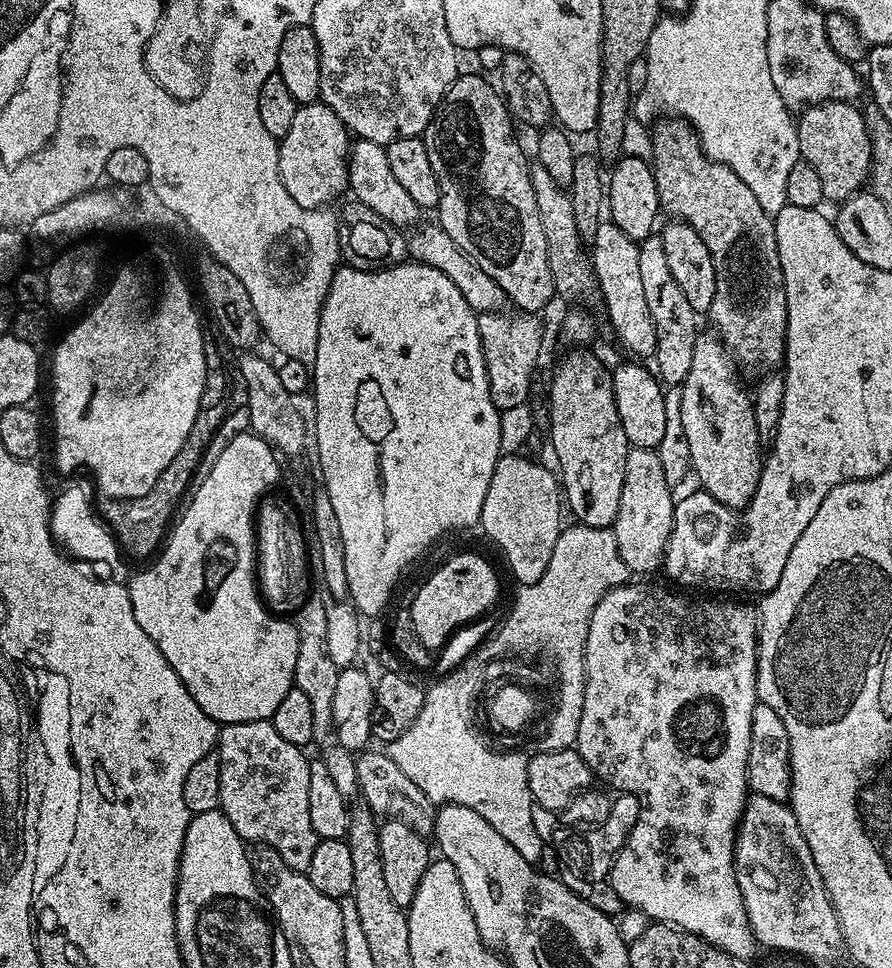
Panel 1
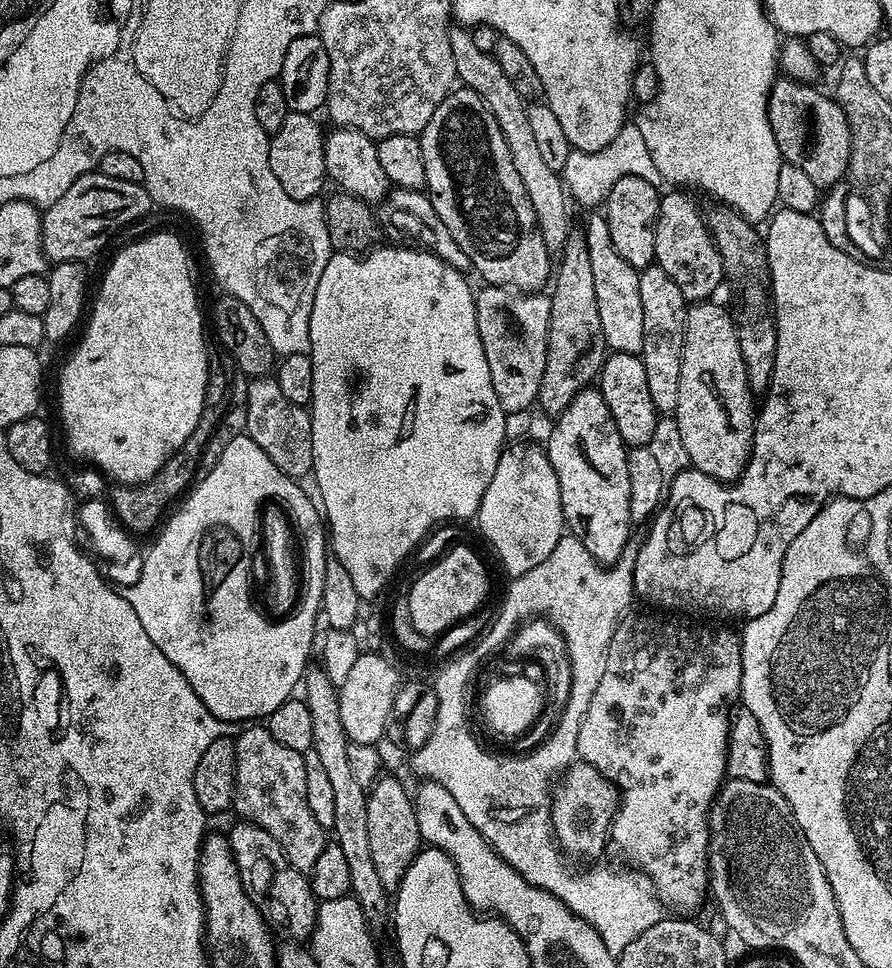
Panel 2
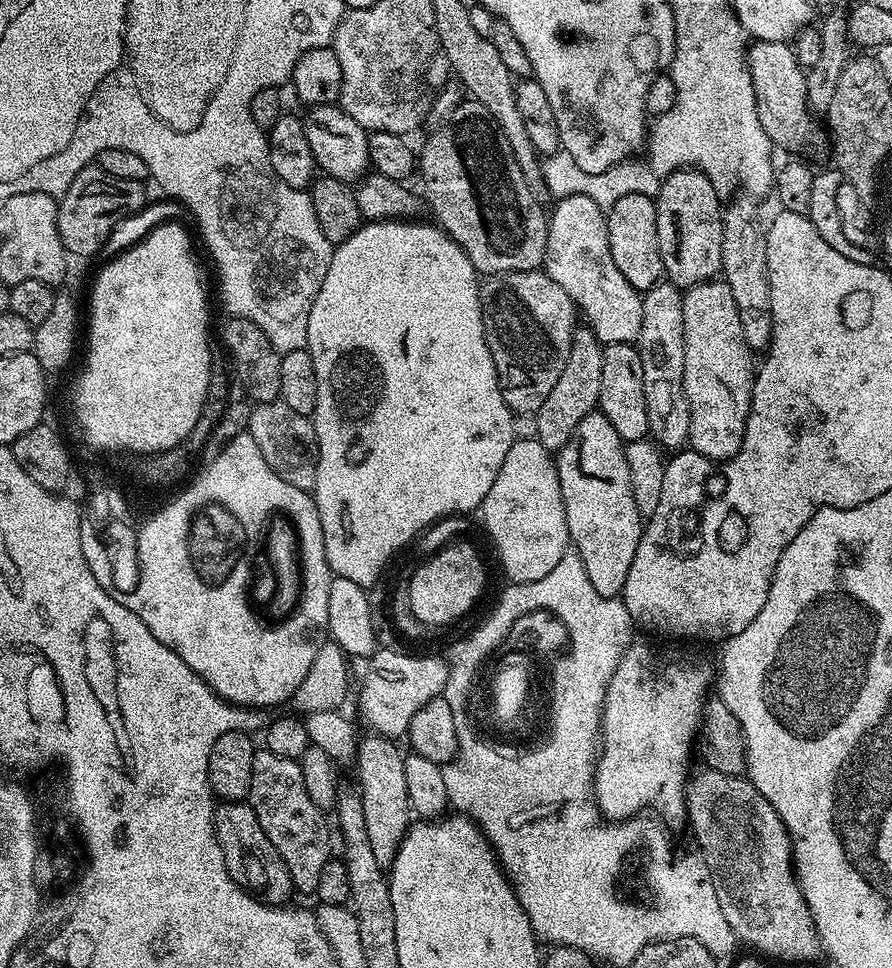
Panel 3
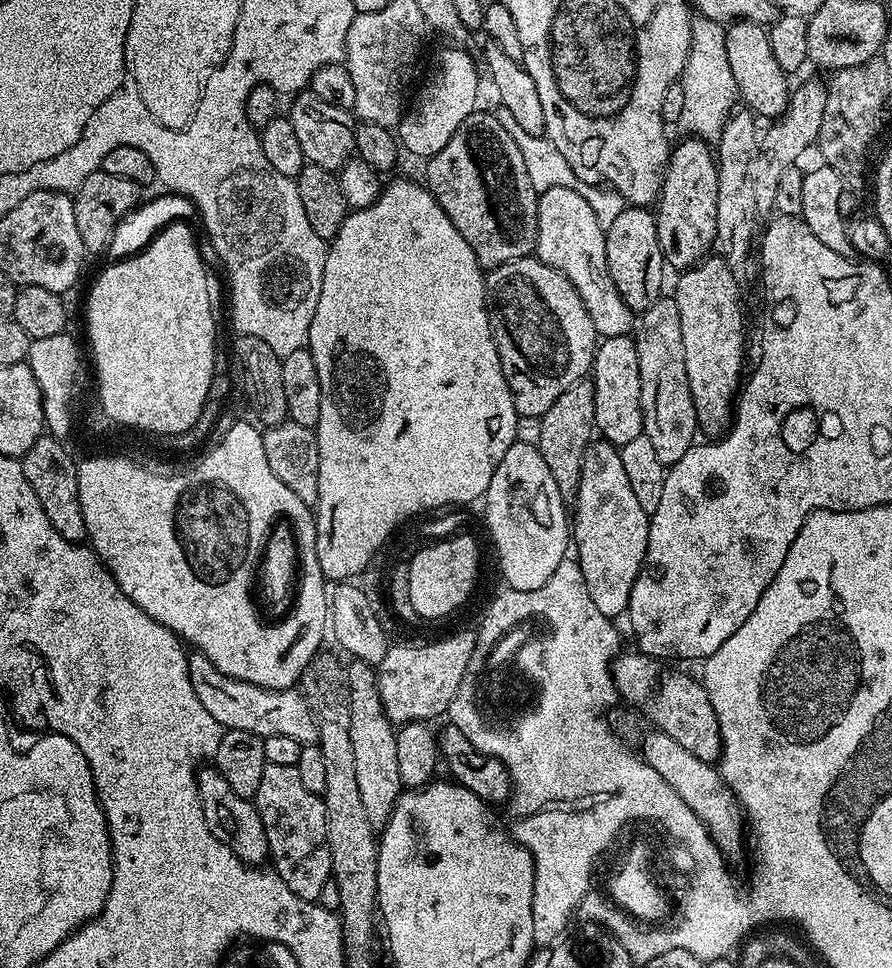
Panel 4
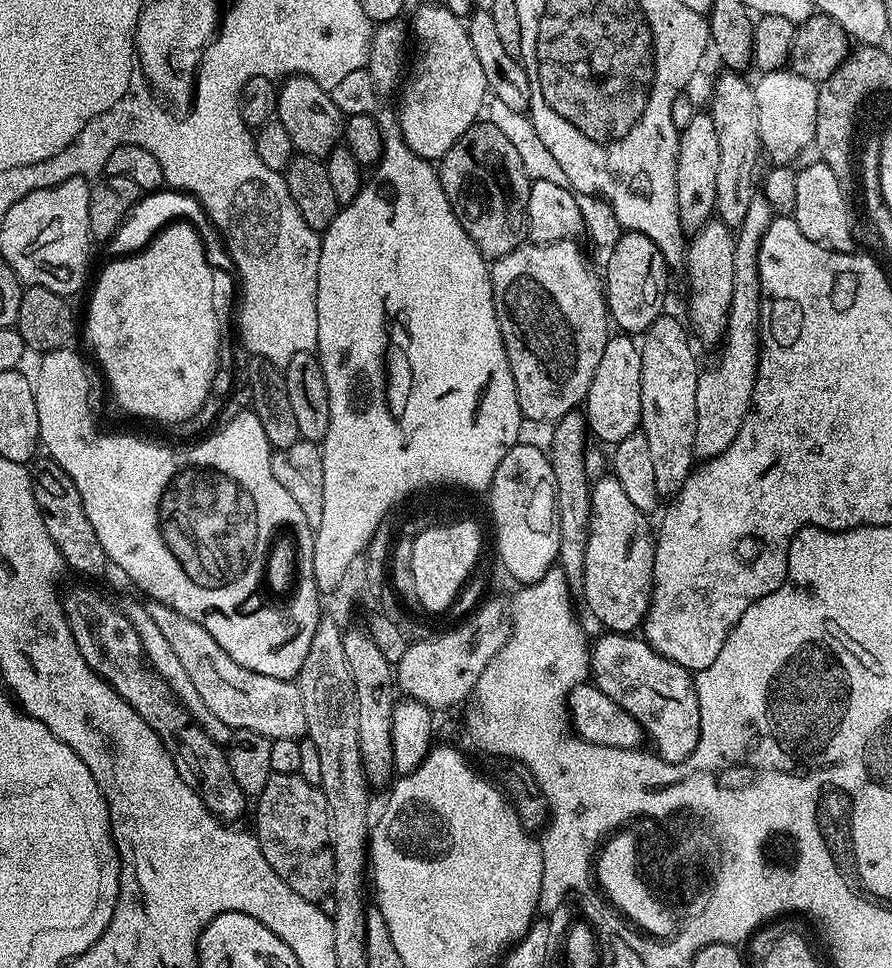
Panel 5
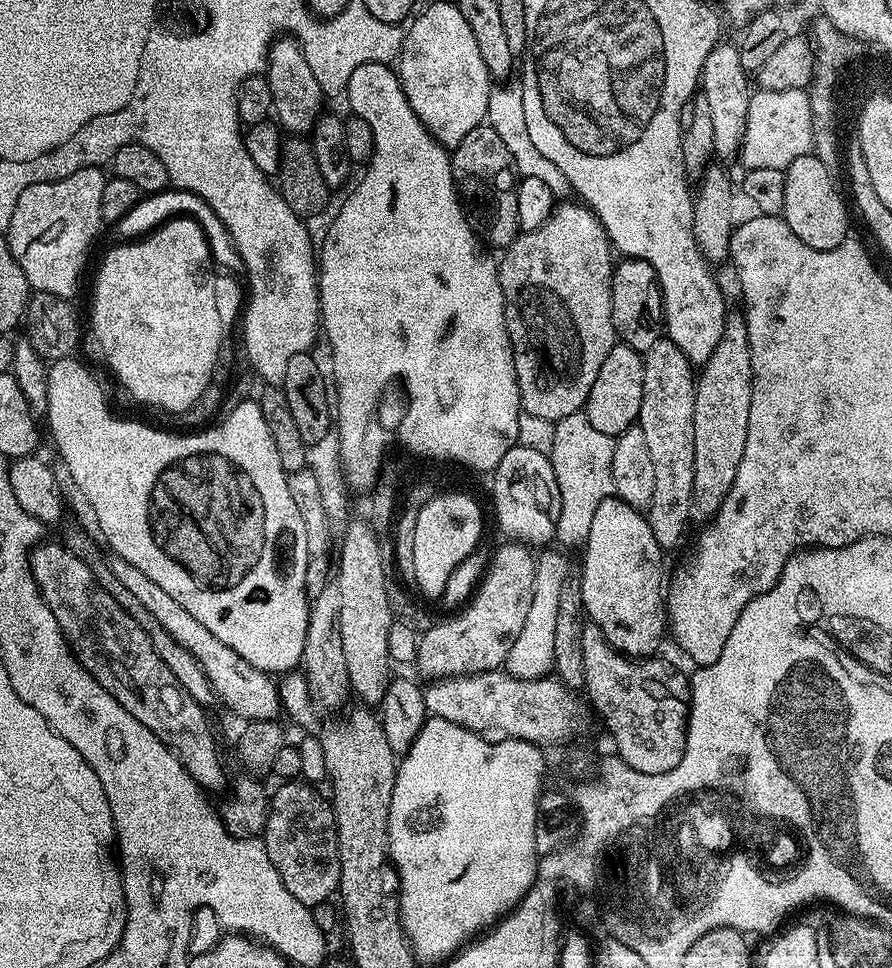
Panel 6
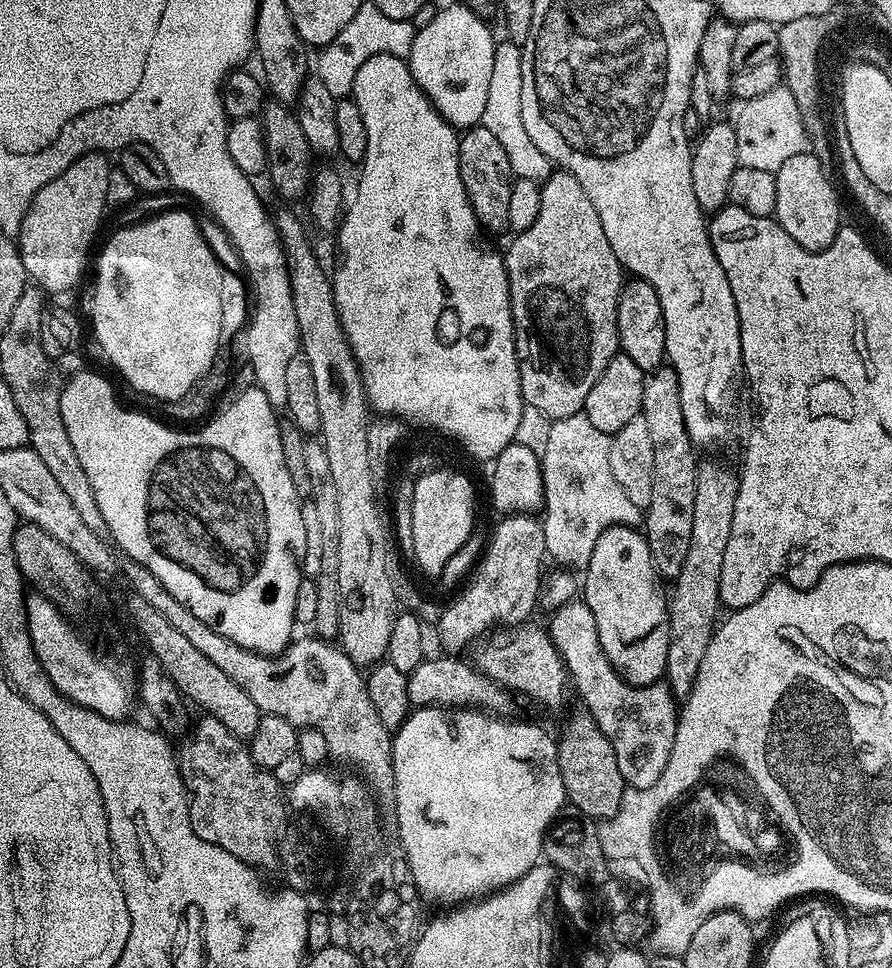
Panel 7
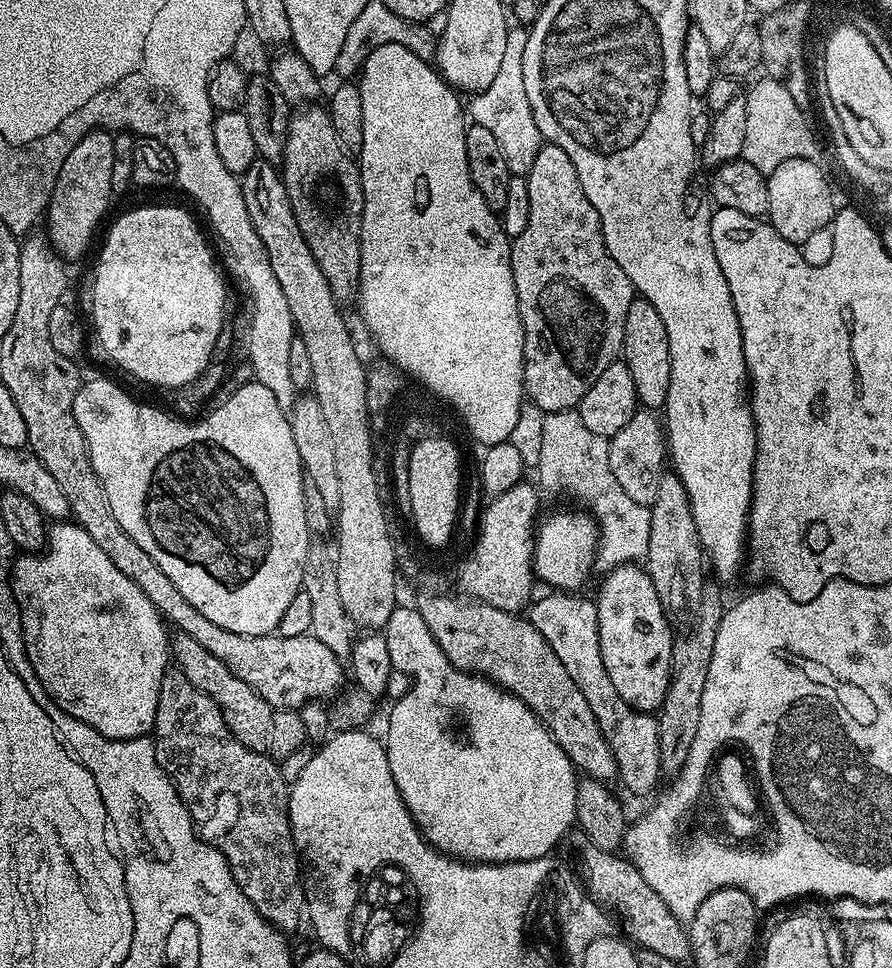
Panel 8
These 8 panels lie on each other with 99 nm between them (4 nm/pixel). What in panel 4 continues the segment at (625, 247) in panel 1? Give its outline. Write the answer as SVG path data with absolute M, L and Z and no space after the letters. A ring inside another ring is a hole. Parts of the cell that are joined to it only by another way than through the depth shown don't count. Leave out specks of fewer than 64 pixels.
M554 186L539 193L538 226L536 227L536 247L534 255L543 264L557 268L578 290L578 298L582 298L582 306L586 306L586 314L590 314L590 322L594 322L597 337L627 336L634 328L634 314L626 302L622 302L622 294L618 294L618 286L614 286L614 278L610 278L610 270L606 266L606 229L598 222L594 210L590 210L590 202L578 194L576 188Z

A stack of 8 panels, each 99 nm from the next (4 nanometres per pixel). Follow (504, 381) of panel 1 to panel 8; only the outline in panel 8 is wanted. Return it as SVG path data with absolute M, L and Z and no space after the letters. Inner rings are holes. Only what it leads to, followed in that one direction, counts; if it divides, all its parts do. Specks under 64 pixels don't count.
M547 142L541 143L534 158L534 166L530 166L526 179L530 190L530 219L526 222L526 230L522 230L522 234L518 234L512 240L512 277L518 294L518 310L524 331L524 390L527 399L538 405L544 413L567 412L579 405L586 390L590 390L590 386L598 382L598 374L602 374L606 366L621 359L626 330L626 310L630 310L632 305L634 289L630 278L626 278L622 266L618 266L618 262L614 262L614 258L610 258L606 250L600 215L598 210L594 210L594 206L590 206L590 198L586 198L586 190L582 190L582 182L578 182L578 170L574 170L574 162L566 158L566 150Z

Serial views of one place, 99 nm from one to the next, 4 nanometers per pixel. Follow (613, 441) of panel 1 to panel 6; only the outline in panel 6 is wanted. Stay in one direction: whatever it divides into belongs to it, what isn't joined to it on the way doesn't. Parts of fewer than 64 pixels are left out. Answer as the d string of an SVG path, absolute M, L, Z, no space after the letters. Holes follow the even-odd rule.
M619 498L604 500L594 510L590 534L583 545L584 576L579 577L580 593L587 619L597 624L606 642L615 652L629 658L652 658L660 648L660 639L666 636L666 576L664 580L665 553L654 538L647 515L641 509L631 508Z

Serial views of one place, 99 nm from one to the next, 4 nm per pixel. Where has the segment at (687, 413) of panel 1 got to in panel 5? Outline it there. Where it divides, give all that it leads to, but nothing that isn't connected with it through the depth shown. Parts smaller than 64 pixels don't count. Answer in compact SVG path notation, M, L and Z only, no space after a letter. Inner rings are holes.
M719 218L707 220L686 244L689 296L686 320L690 325L691 335L704 344L716 346L724 339L730 294L734 294L735 245L736 237L733 229L723 224Z

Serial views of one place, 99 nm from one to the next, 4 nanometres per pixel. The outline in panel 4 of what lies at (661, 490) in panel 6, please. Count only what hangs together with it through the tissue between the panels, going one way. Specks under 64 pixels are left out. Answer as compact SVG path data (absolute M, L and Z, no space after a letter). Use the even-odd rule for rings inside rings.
M675 299L654 301L639 317L634 339L638 350L638 374L642 374L643 435L650 438L658 453L658 462L670 466L698 440L694 398L690 394L690 378L686 378L686 350L682 350L682 318L678 318Z

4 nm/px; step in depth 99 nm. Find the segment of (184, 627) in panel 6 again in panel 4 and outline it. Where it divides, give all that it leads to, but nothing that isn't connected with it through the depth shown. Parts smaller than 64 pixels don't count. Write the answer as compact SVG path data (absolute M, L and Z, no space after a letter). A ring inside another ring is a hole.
M193 651L186 660L190 682L194 686L194 694L198 694L198 702L206 706L206 710L225 729L250 730L250 734L269 736L282 734L285 738L294 738L302 746L315 744L318 741L318 726L308 703L296 688L263 688L250 682L242 682L238 678L230 678L222 674L201 652Z

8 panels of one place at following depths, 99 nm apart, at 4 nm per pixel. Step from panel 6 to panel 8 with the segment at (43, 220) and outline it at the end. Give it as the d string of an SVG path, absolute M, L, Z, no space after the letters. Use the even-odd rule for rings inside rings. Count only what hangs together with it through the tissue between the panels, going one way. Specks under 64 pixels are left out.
M107 130L87 132L70 150L66 162L62 162L62 170L58 174L58 182L52 191L48 203L46 235L52 242L57 256L65 261L76 260L92 244L92 235L100 224L100 219L108 212L108 203L114 199L112 191L112 171L114 170L113 133Z

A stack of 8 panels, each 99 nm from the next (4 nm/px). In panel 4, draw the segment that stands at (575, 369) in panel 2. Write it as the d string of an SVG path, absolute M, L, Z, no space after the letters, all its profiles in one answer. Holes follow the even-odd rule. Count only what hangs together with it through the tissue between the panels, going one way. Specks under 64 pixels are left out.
M591 379L574 382L561 394L540 417L542 438L538 445L546 467L562 494L565 505L575 505L578 484L582 478L584 452L593 443L596 423L594 422L594 386Z

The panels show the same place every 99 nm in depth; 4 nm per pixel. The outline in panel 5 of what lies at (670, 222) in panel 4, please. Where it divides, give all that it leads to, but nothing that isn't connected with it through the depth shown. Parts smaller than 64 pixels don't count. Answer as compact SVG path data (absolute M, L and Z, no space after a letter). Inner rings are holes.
M696 110L686 128L679 131L676 185L678 186L678 218L685 233L695 234L716 211L716 183L718 182L718 126L714 126L711 111Z

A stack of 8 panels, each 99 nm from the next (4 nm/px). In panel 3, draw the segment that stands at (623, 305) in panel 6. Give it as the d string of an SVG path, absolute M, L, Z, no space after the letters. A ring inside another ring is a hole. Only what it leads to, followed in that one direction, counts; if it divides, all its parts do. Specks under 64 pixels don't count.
M625 194L618 198L614 206L607 209L608 237L610 238L610 254L614 258L614 266L643 294L653 286L661 283L664 276L662 254L658 250L658 222L656 221L656 201L646 194Z

